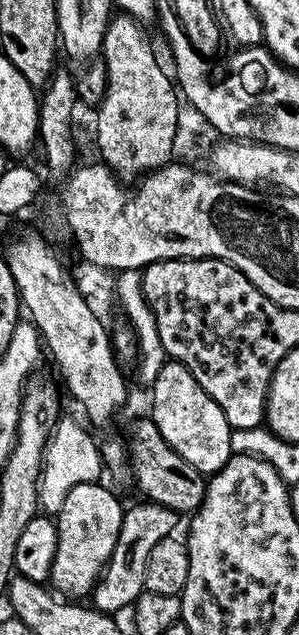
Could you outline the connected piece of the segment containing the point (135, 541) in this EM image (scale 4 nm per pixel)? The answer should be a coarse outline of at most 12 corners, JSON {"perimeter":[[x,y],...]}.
{"perimeter":[[128,507],[91,605],[128,611],[145,588],[147,560],[177,526],[175,510]]}

